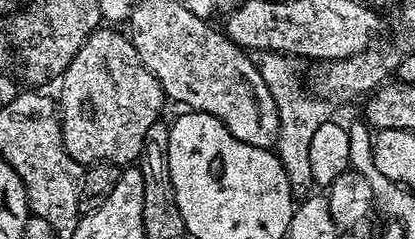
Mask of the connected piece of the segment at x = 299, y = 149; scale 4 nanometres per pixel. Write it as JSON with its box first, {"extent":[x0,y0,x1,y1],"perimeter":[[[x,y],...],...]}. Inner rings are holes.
{"extent":[255,52,330,190],"perimeter":[[[258,52],[255,57],[257,70],[263,75],[267,87],[277,104],[279,111],[279,131],[277,132],[277,144],[275,152],[277,158],[283,163],[287,171],[287,179],[293,184],[294,190],[310,188],[313,185],[311,175],[311,139],[315,131],[323,122],[330,120],[330,102],[322,99],[301,86],[301,65],[298,58],[290,57],[284,53]]]}

